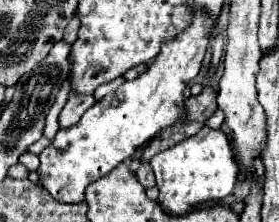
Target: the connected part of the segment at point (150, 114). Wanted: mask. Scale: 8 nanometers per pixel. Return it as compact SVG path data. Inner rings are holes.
M194 17L186 31L162 45L158 57L140 77L126 81L116 93L106 95L90 107L78 125L60 129L52 145L40 153L38 175L42 187L62 203L82 203L90 183L132 157L132 153L156 133L180 121L184 117L184 90L202 69L202 59L214 29L216 21L210 21L210 17Z

